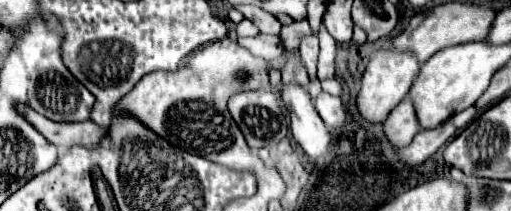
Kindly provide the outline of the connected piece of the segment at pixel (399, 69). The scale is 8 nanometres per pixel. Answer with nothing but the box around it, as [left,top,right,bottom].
[357,48,421,124]

